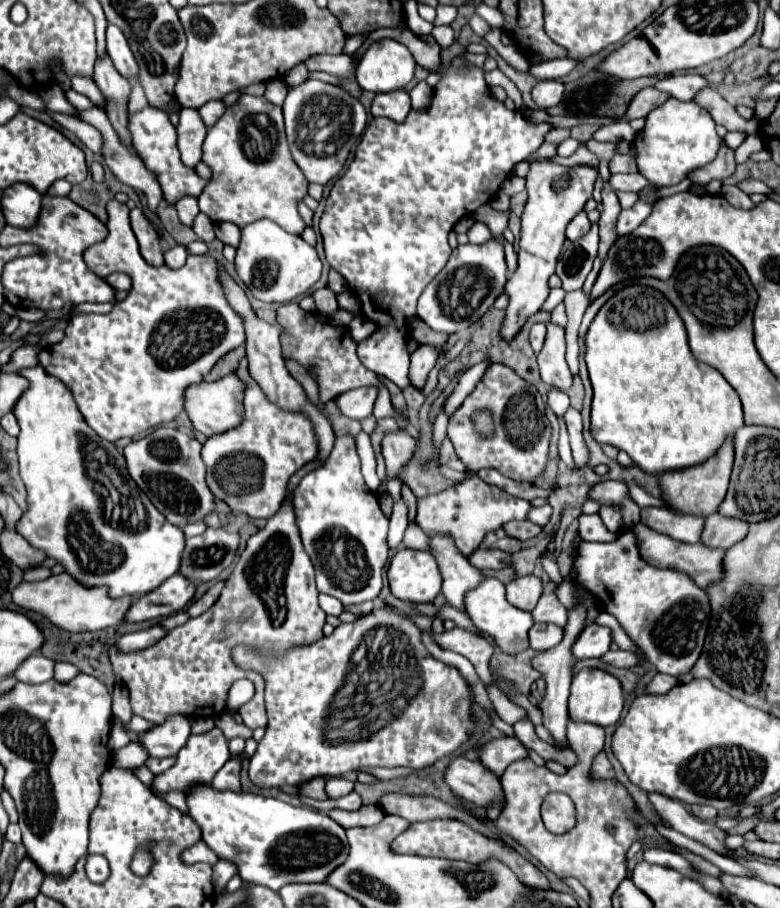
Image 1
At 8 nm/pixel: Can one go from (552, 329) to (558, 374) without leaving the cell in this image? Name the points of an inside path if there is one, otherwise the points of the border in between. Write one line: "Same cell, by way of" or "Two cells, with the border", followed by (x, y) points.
Same cell, by way of (553, 352)

